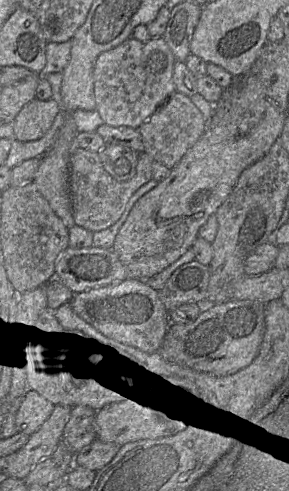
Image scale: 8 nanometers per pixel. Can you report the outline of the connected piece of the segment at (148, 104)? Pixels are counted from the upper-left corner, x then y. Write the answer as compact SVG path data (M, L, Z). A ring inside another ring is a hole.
M163 37L152 38L147 42L129 38L117 47L101 53L94 65L94 95L96 111L104 124L138 128L159 108L164 100L176 92L174 67L177 62L173 52Z

